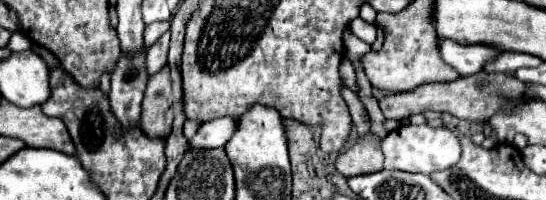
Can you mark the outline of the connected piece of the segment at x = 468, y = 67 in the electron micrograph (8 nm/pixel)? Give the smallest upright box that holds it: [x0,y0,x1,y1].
[438,38,500,76]

